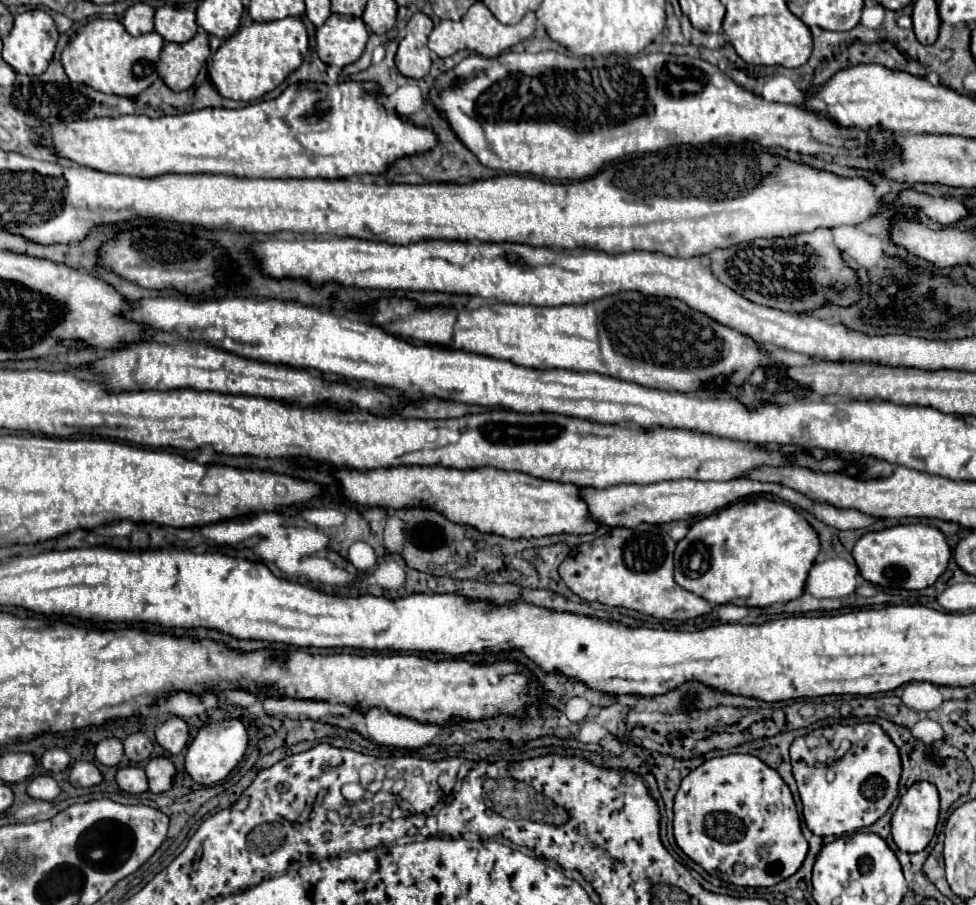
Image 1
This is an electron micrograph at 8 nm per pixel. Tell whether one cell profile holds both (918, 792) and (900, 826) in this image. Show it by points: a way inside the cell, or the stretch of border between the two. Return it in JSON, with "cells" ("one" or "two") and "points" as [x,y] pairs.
{"cells":"one","points":[[923,816]]}

